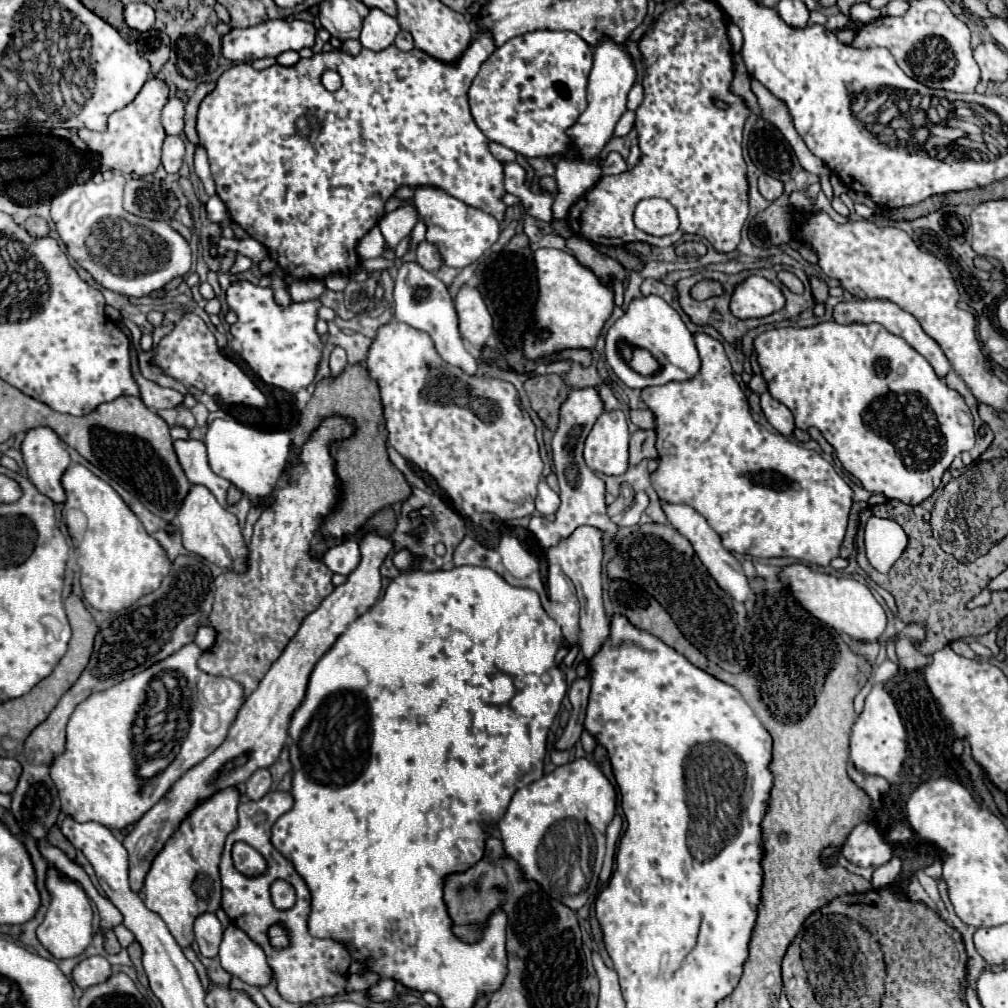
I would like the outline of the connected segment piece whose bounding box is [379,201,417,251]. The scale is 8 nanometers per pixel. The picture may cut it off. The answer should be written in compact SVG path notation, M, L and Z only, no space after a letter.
M405 201L403 207L387 213L379 221L379 229L385 235L385 249L389 251L395 249L397 243L411 233L411 227L415 223L417 223L417 215L415 215L415 209L411 207L411 201Z

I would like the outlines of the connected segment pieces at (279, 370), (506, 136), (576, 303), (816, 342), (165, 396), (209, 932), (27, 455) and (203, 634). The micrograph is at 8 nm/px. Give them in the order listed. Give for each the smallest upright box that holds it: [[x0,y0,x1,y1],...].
[[227,281,323,393],[469,31,593,157],[523,249,613,359],[755,321,975,505],[135,373,185,409],[195,913,223,957],[21,427,69,501],[195,627,215,651]]

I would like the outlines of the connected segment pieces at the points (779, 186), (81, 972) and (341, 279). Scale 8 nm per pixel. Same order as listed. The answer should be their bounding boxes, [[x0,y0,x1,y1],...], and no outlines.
[[759,173,785,201],[71,955,111,989],[325,275,349,291]]

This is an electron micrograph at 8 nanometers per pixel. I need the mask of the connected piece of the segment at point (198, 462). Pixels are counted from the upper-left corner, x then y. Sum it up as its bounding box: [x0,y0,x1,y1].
[173,439,231,507]

